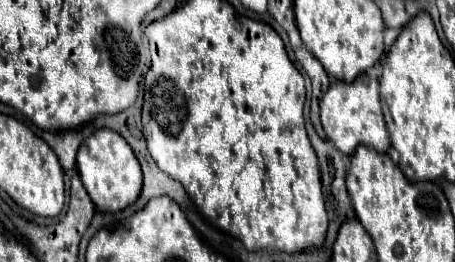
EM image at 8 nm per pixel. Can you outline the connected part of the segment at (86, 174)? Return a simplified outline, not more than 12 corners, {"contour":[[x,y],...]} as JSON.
{"contour":[[94,131],[76,169],[98,211],[142,191],[140,163],[116,131]]}

